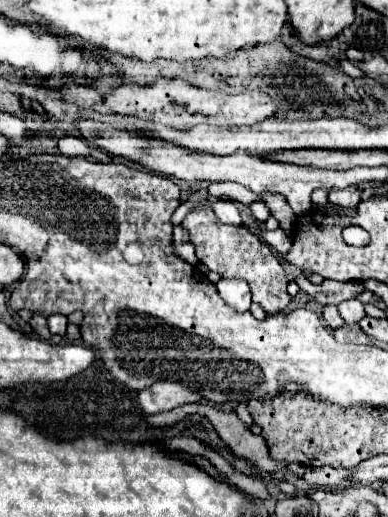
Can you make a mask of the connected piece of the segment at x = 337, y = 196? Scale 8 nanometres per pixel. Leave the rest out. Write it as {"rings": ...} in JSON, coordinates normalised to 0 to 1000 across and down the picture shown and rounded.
{"rings":[[[894,362],[889,369],[848,369],[848,393],[879,400],[920,400],[930,389],[930,369],[920,362]]]}

